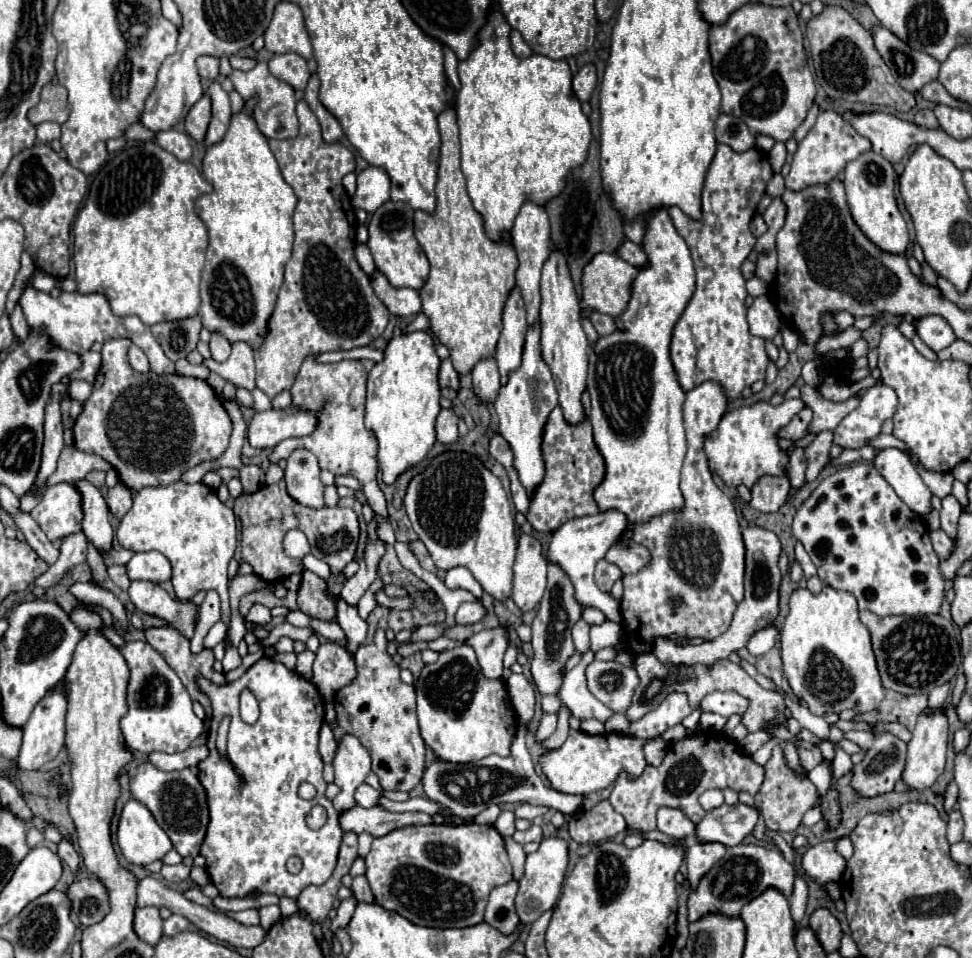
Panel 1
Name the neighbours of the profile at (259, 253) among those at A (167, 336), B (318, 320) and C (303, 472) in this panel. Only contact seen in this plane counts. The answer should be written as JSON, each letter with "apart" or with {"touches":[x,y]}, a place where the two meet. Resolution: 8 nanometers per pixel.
{"A":{"touches":[201,319]},"B":{"touches":[293,240]},"C":"apart"}

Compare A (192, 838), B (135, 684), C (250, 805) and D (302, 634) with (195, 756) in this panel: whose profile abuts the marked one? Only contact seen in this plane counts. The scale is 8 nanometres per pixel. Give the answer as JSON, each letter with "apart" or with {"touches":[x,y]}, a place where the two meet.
{"A":{"touches":[164,769]},"B":{"touches":[169,753]},"C":{"touches":[207,756]},"D":"apart"}

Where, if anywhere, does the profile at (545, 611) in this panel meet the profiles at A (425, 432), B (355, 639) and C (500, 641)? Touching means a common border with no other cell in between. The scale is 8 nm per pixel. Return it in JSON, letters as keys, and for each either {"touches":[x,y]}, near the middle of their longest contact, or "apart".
{"A":"apart","B":"apart","C":"apart"}

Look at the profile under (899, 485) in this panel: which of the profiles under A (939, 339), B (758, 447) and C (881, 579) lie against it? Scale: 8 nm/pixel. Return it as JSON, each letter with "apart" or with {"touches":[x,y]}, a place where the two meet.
{"A":"apart","B":"apart","C":{"touches":[895,491]}}

